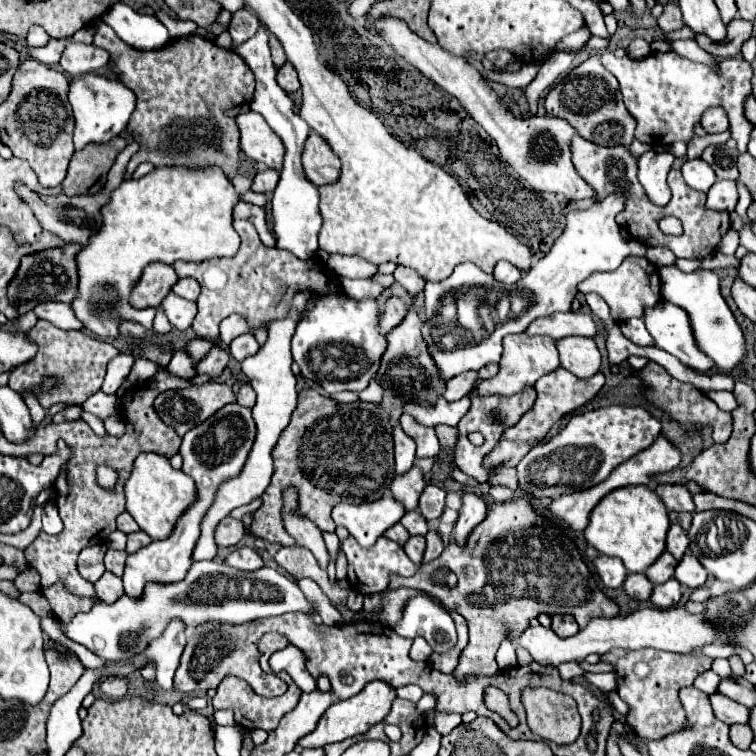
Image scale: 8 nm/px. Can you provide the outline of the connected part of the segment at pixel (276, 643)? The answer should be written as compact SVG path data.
M268 632L262 636L260 640L260 654L262 654L262 668L266 668L268 672L272 672L272 668L268 666L268 658L272 652L276 650L282 650L288 646L288 638L286 636L280 636L278 632Z

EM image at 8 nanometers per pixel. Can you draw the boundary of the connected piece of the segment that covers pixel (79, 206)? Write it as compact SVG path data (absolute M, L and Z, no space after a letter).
M133 141L117 156L114 166L112 166L108 173L107 182L98 194L74 196L74 198L68 198L64 194L60 194L60 196L40 196L40 194L30 192L24 186L18 186L18 192L24 198L24 202L30 204L30 208L34 210L34 214L40 220L44 230L56 234L64 242L74 242L74 244L82 244L84 246L84 244L88 244L90 236L100 228L100 208L104 204L108 204L110 194L112 194L114 188L118 188L122 184L122 174L126 170L126 164L137 153L139 147L139 143Z

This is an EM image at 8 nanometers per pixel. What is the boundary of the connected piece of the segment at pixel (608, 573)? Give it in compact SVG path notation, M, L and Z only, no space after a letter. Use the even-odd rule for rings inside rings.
M598 556L594 560L594 566L600 574L600 580L608 586L608 588L620 588L628 576L624 564L620 558L608 558L608 556Z

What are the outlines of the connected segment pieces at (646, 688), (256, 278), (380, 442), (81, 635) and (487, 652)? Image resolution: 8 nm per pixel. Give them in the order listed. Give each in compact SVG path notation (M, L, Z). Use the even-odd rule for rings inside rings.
M652 648L640 650L640 652L608 652L602 656L604 662L610 662L616 666L616 676L618 676L618 694L620 698L630 706L630 714L626 718L630 730L644 740L660 740L672 732L678 732L680 728L688 728L686 712L684 706L680 704L678 690L684 686L692 686L694 678L706 670L710 670L714 658L708 658L700 652L680 656L680 654L670 654L670 652L656 652ZM636 666L648 666L646 676L638 676Z
M234 220L234 230L240 232L240 238L242 238L242 244L238 248L238 252L232 256L232 258L212 258L212 260L204 260L204 262L176 262L174 268L176 268L176 274L180 278L184 276L190 276L194 280L198 280L200 288L202 288L202 294L198 298L198 314L196 314L196 320L192 324L194 332L200 336L200 338L206 338L206 340L214 340L218 336L218 324L228 318L230 314L242 314L248 318L248 324L250 324L250 332L254 332L254 328L258 328L260 324L270 324L278 318L284 318L288 312L290 312L290 306L292 306L292 298L294 294L298 292L310 292L312 298L308 302L308 308L318 302L320 298L328 296L328 294L338 294L338 278L328 270L328 266L320 266L316 260L298 260L292 252L288 250L280 250L280 248L268 248L260 242L258 238L258 232L254 228L254 224L250 220Z
M302 390L292 420L282 432L274 452L276 472L270 486L262 494L262 508L254 512L252 536L292 546L292 536L282 524L282 490L296 486L300 490L300 514L308 516L324 532L334 532L336 524L330 516L332 508L340 502L374 502L394 480L394 442L392 420L386 408L378 404L352 402L338 404L316 390ZM304 470L304 476L302 476Z
M214 560L194 562L186 578L178 584L148 584L140 600L122 596L114 604L98 602L90 612L76 614L68 624L62 624L62 634L86 646L106 662L124 662L142 652L150 640L160 636L168 620L182 618L186 626L200 626L208 620L228 624L244 624L258 618L280 616L286 612L316 612L306 600L298 584L274 568L260 568L256 572L240 572L228 564Z
M518 498L518 500L508 500L508 502L490 502L488 504L488 514L486 520L480 522L468 536L468 546L458 548L456 542L450 542L442 556L428 562L420 564L416 574L410 578L392 578L390 588L414 588L420 592L426 592L440 600L448 610L454 610L462 614L468 622L470 628L470 642L464 648L460 656L460 664L454 670L454 676L464 678L470 674L482 674L482 676L492 676L498 670L498 664L494 662L496 650L500 642L508 636L520 636L530 626L532 618L538 618L540 614L570 614L578 622L580 628L584 628L592 618L596 616L616 616L620 612L618 604L610 600L598 586L598 576L588 564L584 562L582 552L574 544L568 526L556 524L556 520L542 516L530 498Z

